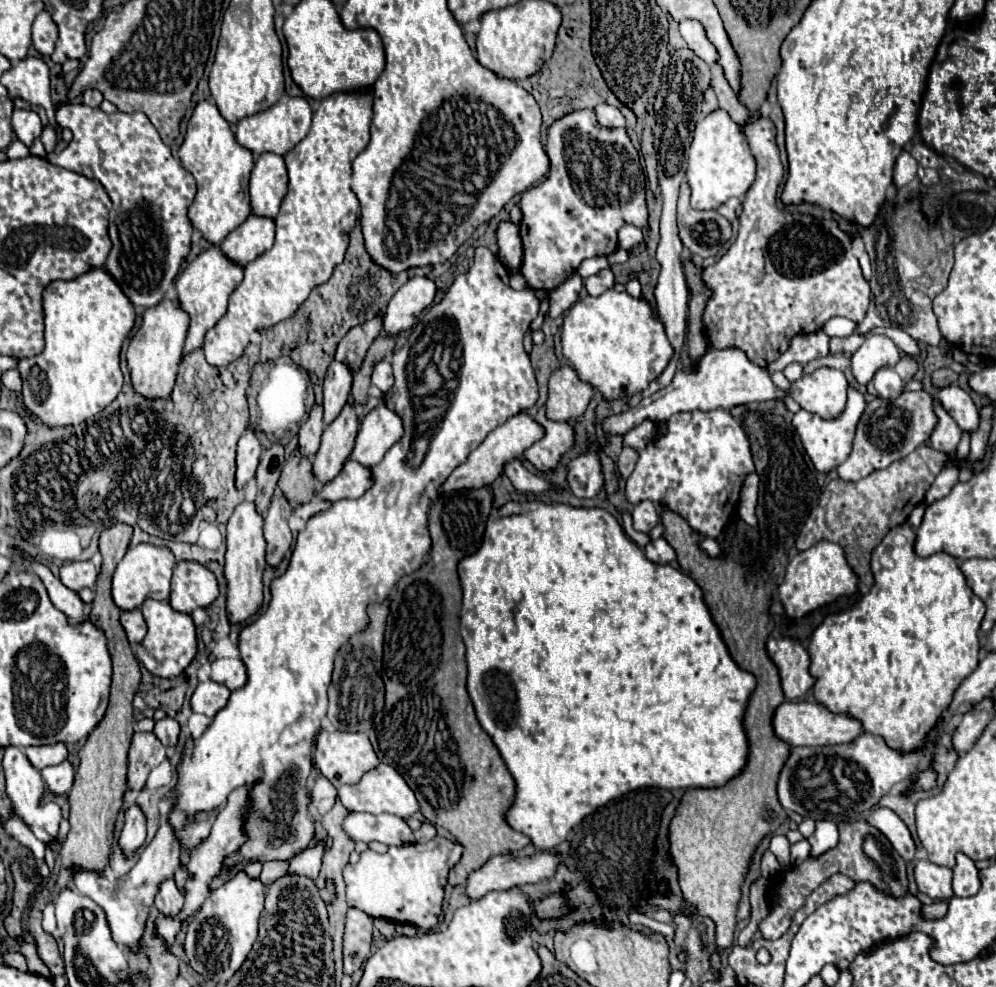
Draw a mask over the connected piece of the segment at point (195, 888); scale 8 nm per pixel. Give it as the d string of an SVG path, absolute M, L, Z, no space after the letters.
M243 786L239 790L233 790L229 794L229 802L227 806L219 812L213 828L211 828L211 834L207 840L203 840L195 850L191 850L191 856L189 856L189 862L187 862L187 870L191 872L191 880L187 880L185 888L187 888L187 896L185 896L185 906L181 910L181 914L177 918L167 918L167 916L161 916L157 920L157 932L169 942L169 946L175 942L175 936L177 932L181 930L181 922L187 920L191 914L195 914L201 904L205 902L205 898L209 896L209 884L219 876L221 872L221 866L223 866L223 858L229 856L231 852L235 852L247 838L245 838L245 832L243 832L243 812L247 808L247 792L249 792L249 786Z

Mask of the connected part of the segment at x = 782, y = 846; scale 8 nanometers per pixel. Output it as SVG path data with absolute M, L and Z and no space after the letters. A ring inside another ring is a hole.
M773 836L771 838L771 852L777 856L777 860L779 860L779 864L783 866L783 868L787 868L789 870L789 866L791 866L791 862L789 862L789 840L785 838L785 836Z

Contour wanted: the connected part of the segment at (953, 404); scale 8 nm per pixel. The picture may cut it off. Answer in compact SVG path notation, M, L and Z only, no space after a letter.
M947 386L947 388L939 390L935 396L943 404L943 408L953 416L953 420L957 422L957 426L963 432L971 434L979 428L979 410L963 388Z

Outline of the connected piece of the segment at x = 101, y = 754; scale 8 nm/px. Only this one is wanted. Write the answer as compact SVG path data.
M113 524L111 528L105 528L99 538L99 550L103 554L103 566L97 578L97 590L95 600L91 608L91 622L99 626L109 640L109 654L113 660L113 684L111 684L111 698L105 712L105 718L97 724L97 728L89 734L87 742L79 750L79 768L75 772L75 784L69 792L69 804L71 804L71 830L67 834L65 844L61 844L61 850L57 854L57 862L53 868L53 880L57 888L65 888L71 878L71 866L79 866L85 870L97 870L103 872L103 868L109 862L109 850L113 842L113 826L115 818L123 804L123 794L127 790L127 750L133 736L133 696L139 688L141 672L139 664L135 660L135 654L129 646L129 640L125 636L125 630L119 622L121 610L111 598L111 578L121 562L123 554L129 548L133 528L129 524Z

